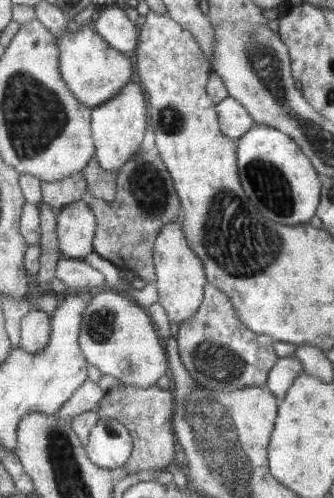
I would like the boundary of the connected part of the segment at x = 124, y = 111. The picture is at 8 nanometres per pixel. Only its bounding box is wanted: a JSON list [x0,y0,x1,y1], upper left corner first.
[93,74,146,171]

